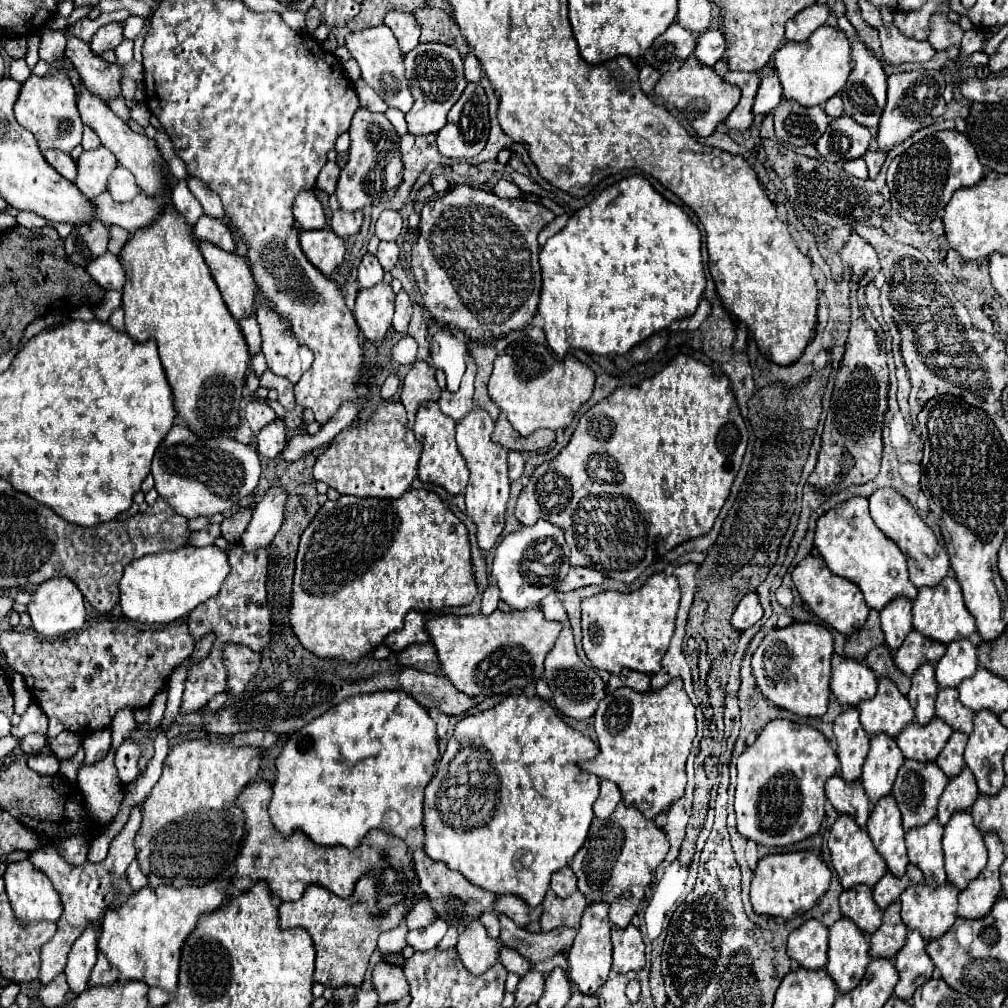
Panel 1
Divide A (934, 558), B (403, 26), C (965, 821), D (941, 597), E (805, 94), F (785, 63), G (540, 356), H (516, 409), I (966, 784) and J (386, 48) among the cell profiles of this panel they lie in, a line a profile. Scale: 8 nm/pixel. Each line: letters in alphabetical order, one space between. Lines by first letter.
A
B
C
D
E F
G H
I
J

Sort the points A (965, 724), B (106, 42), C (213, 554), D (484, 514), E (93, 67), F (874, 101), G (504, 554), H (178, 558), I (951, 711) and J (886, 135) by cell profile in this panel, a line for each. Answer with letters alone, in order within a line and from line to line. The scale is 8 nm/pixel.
A I
B
C H
D
E
F
G
J

